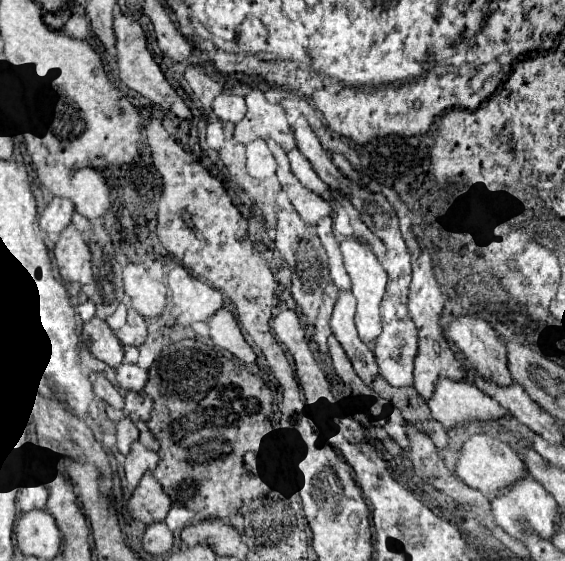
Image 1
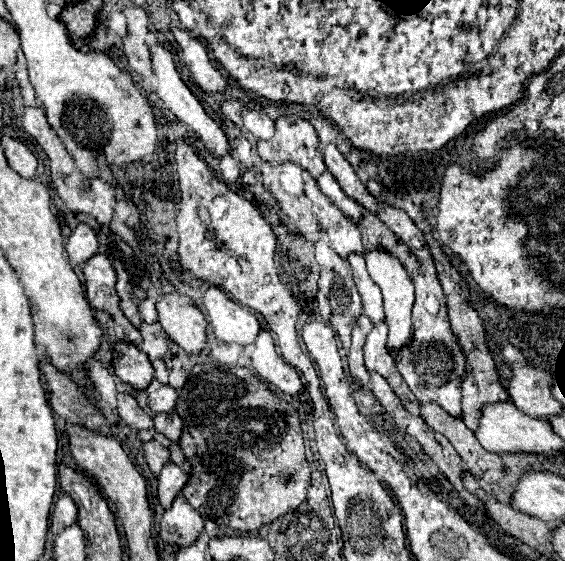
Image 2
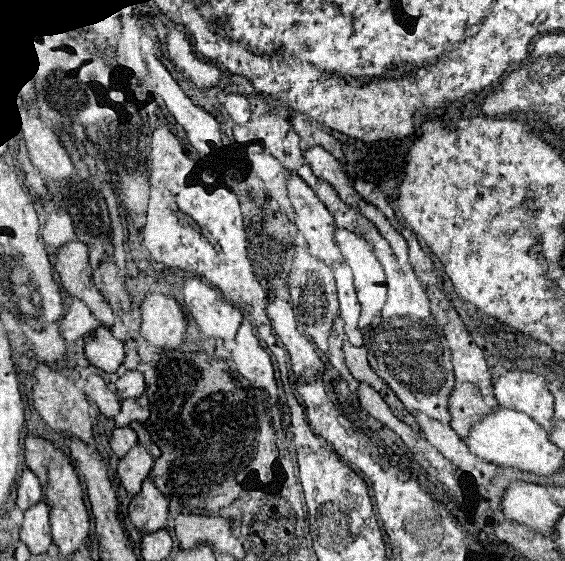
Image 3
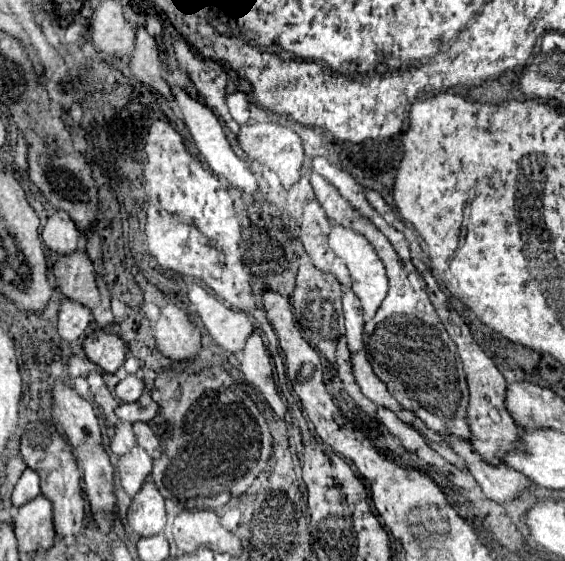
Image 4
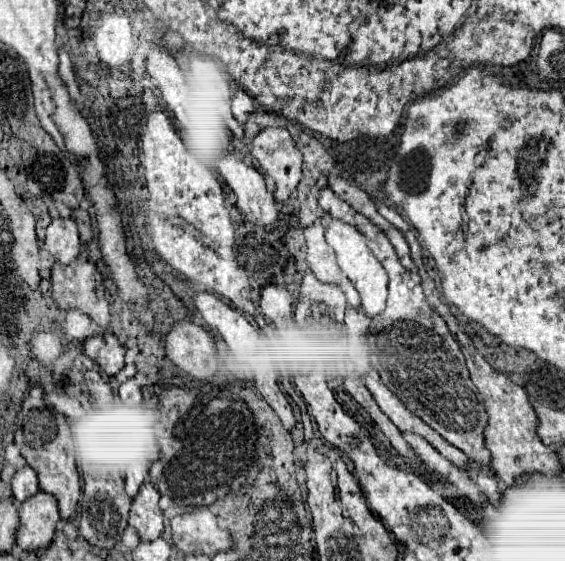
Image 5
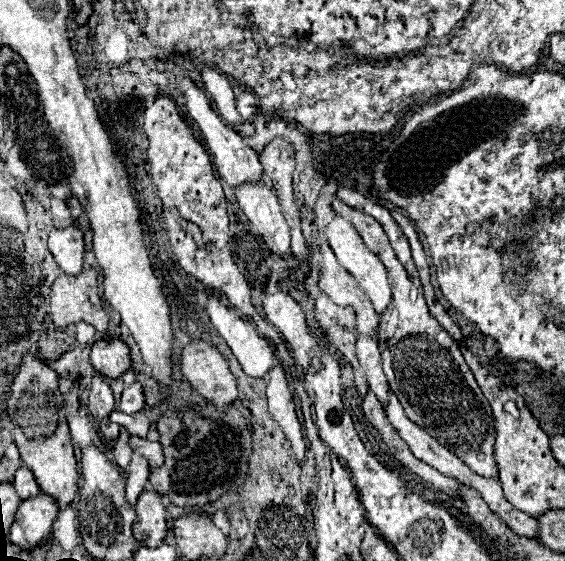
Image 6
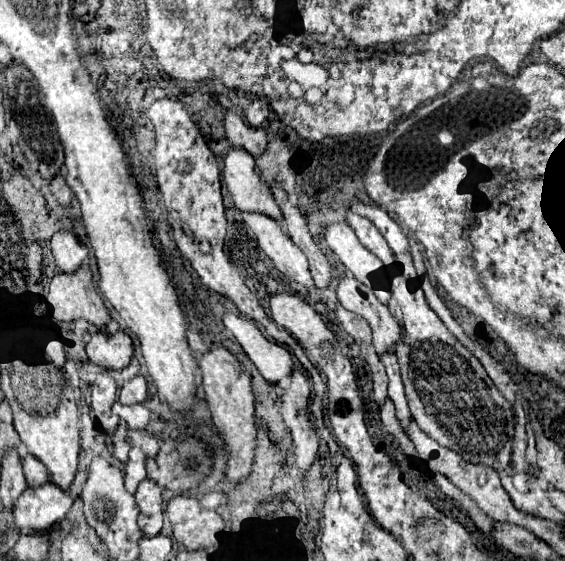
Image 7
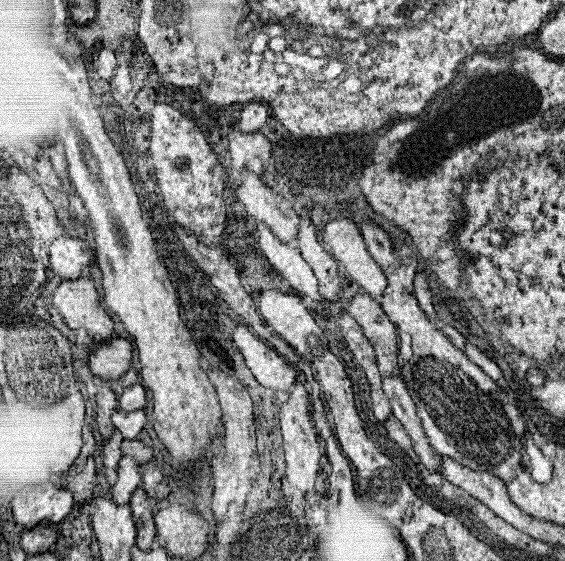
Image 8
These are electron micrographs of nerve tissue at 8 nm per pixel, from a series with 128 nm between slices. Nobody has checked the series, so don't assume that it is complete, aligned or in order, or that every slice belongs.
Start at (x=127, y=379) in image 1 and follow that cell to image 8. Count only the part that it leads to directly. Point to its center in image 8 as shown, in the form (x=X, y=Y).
(x=134, y=399)

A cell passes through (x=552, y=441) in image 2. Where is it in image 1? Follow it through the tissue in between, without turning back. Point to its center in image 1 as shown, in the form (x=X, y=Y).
(x=454, y=402)

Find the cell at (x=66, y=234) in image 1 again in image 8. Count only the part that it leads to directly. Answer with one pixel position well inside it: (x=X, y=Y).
(x=77, y=299)

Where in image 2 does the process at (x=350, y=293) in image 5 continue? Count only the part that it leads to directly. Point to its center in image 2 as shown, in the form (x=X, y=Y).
(x=345, y=237)

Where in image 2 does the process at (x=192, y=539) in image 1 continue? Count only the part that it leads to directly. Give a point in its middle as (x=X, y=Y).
(x=252, y=552)

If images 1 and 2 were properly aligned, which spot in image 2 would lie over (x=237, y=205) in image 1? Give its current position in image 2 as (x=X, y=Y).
(x=263, y=221)

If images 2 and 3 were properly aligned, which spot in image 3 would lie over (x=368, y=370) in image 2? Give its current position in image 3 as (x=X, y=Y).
(x=339, y=356)

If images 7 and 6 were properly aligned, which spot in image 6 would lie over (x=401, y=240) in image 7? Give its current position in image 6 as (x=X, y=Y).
(x=405, y=240)

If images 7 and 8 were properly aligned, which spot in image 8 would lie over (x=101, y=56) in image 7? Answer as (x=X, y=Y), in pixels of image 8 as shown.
(x=96, y=61)

